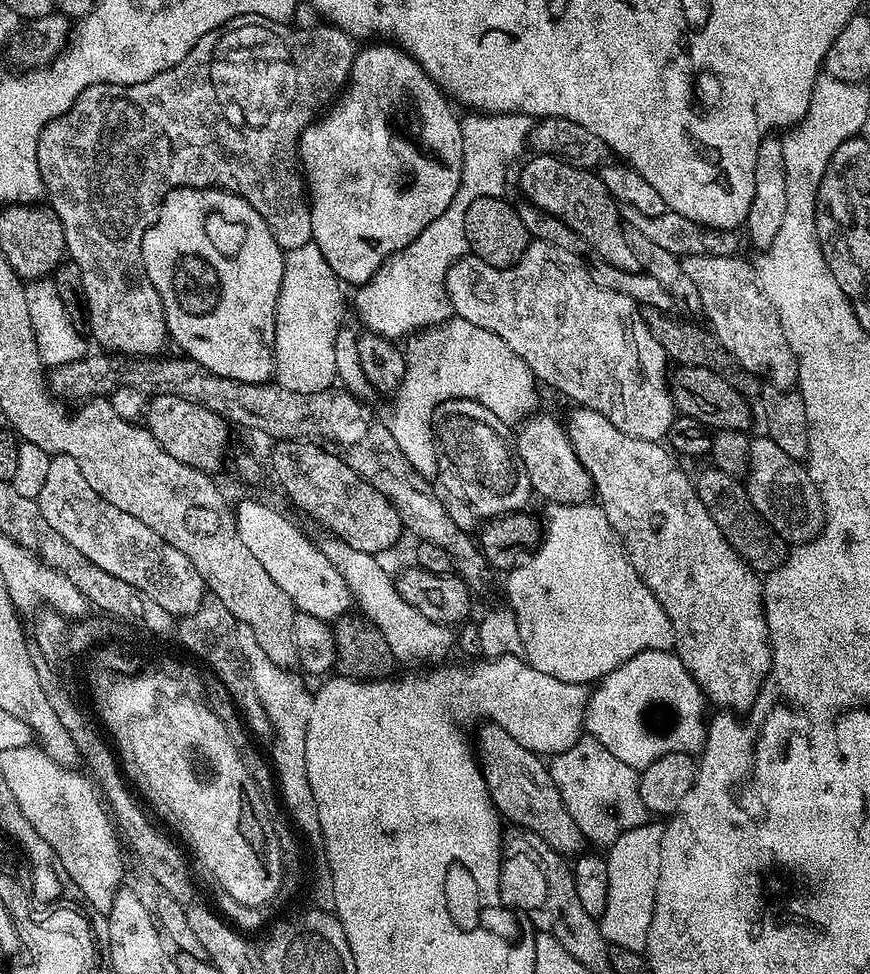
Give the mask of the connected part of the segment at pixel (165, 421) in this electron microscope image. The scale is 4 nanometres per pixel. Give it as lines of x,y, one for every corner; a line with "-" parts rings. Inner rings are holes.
153,396
147,401
143,423
150,434
178,462
186,462
186,466
197,468
199,472
216,474
220,468
220,455
228,444
230,425
218,414
206,410
206,406
183,400
177,396

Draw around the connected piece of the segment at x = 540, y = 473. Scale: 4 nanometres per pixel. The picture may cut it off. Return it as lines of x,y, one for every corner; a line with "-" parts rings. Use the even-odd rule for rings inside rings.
533,414
519,425
515,433
516,453
520,456
522,466
530,478
533,493
544,500
549,500
549,505
558,504
586,504
593,499
594,489
592,479
578,462
578,454
570,446
570,440
565,427
556,422
552,416

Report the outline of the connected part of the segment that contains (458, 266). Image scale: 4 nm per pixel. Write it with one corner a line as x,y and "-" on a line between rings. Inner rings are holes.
533,239
522,254
519,264
511,264
508,268
495,268
482,262
482,258
471,254
463,256
461,260
454,262
454,266
450,266
444,285
448,291
448,301
452,303
453,313
459,319
474,322
474,326
482,326
482,330
490,330
490,334
498,334
498,338
502,338
502,342
506,342
506,346
510,346
510,350
514,350
514,354
518,354
518,358
522,358
522,362
526,362
526,366
530,366
530,370
541,385
549,384
554,391
569,396
573,400
571,402
573,405
598,410
598,414
610,418
610,422
614,422
614,426
618,426
618,430
622,430
622,434
630,434
634,438
642,438
643,440
663,441
671,430
672,421
678,416
668,385
670,380
668,356
662,350
662,346
658,346
658,338
654,338
654,334
650,334
644,321
641,305
626,298
626,294
618,294
614,290
603,288
599,279
584,264
587,263
581,257
570,254
553,244

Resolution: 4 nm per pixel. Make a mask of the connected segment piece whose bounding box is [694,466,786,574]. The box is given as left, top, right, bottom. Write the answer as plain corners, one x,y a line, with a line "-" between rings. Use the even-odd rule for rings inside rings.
711,466
705,468
694,476
694,487
702,506
706,506
706,514
714,518
714,526
722,530
722,534
730,542
732,549
757,574
774,571
785,558
786,541
770,526
770,522
766,522
766,518
762,518
762,514
758,514
758,510
754,510
748,497
747,487
737,477

